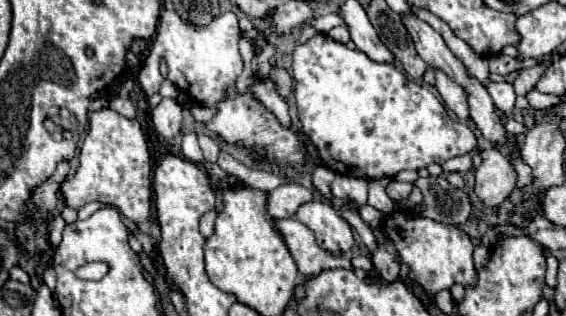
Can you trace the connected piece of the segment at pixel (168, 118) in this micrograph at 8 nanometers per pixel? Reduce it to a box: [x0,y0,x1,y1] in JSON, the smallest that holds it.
[151,98,183,140]

